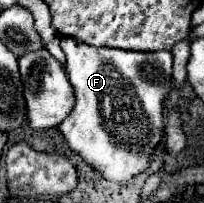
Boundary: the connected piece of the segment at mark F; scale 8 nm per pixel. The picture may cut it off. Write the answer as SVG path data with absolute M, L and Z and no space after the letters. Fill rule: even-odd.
M64 36L60 40L60 46L66 54L66 74L76 98L72 112L58 126L68 146L108 180L124 182L144 172L148 164L148 154L154 150L162 136L162 102L170 90L172 52L132 52L120 48L104 48L86 44L70 36Z

